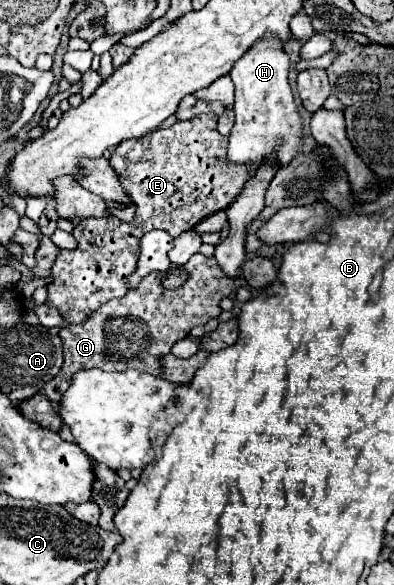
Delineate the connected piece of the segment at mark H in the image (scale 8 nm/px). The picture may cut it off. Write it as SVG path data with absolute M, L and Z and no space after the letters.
M271 32L265 34L261 40L257 40L231 68L229 76L235 84L235 126L229 134L229 150L227 158L229 162L237 164L251 164L253 172L263 166L263 158L267 154L275 154L279 164L285 166L289 164L297 150L301 148L301 116L297 112L289 82L287 82L287 72L289 72L289 56L283 50L283 42Z

